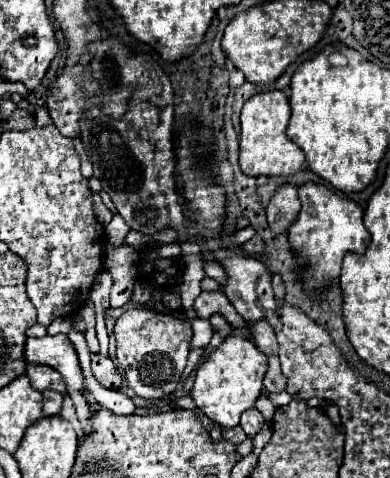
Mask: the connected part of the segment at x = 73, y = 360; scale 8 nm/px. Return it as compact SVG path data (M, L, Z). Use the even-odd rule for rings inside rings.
M67 334L29 338L27 346L25 346L25 358L27 358L27 362L47 364L63 376L63 380L67 384L67 392L77 408L77 418L83 426L83 432L85 432L85 436L91 436L93 408L87 402L89 392L85 388L85 376L83 376L75 346L67 338Z

